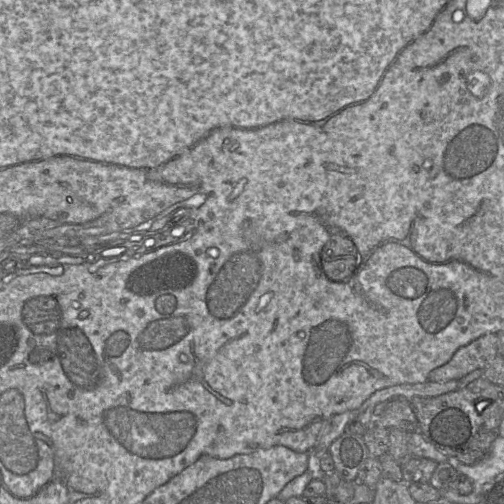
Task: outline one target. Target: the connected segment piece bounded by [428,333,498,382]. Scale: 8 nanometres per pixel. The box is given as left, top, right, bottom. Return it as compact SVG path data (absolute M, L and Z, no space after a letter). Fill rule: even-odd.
M485 334L459 348L449 362L432 370L428 381L447 382L461 379L474 370L484 370L497 356L497 335Z

